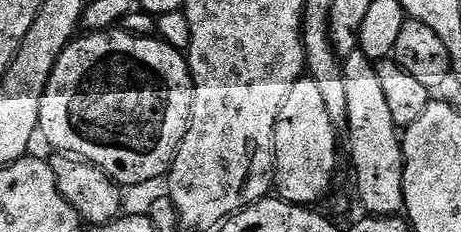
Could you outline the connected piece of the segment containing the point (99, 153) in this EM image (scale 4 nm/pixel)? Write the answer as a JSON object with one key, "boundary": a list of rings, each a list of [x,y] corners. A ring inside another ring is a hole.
{"boundary":[[[111,29],[109,31],[96,31],[75,37],[60,53],[56,65],[50,74],[48,85],[44,89],[44,97],[40,101],[40,121],[38,129],[41,138],[46,138],[54,146],[53,150],[58,153],[69,153],[87,163],[92,163],[103,171],[112,182],[123,189],[138,187],[141,183],[150,183],[167,174],[178,152],[178,146],[184,141],[184,133],[190,124],[192,113],[192,101],[194,100],[194,82],[190,76],[190,64],[187,56],[181,51],[172,49],[172,45],[162,42],[157,37],[139,37],[130,34],[129,31]]]}

